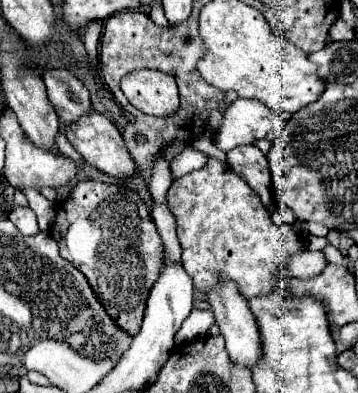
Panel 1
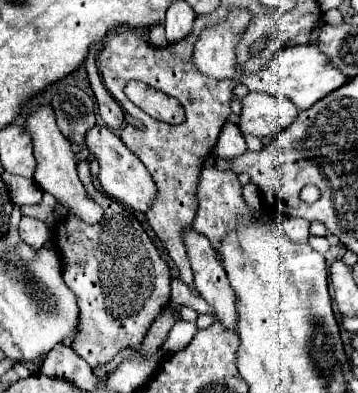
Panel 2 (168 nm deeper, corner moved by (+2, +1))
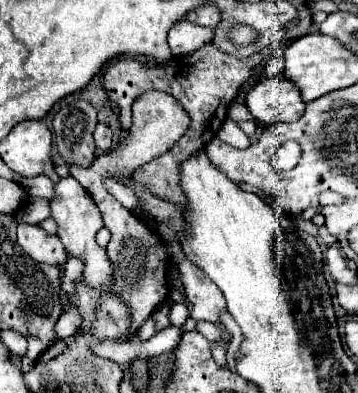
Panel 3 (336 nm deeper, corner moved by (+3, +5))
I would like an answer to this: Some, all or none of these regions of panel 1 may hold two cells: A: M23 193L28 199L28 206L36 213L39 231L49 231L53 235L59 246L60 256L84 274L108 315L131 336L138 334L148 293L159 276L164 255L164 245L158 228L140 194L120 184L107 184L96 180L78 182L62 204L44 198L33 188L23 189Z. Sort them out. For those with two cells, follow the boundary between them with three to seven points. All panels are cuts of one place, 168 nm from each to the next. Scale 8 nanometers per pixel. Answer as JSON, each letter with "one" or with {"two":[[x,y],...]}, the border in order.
{"A":{"two":[[59,204],[55,217],[49,230]]}}

